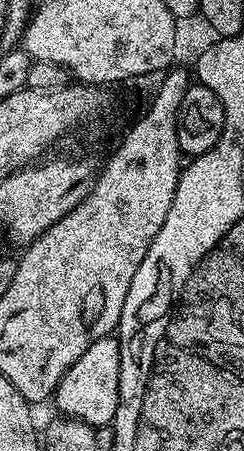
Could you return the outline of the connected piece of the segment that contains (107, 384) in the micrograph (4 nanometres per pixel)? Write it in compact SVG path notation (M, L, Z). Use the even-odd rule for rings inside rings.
M112 335L94 340L93 345L81 355L79 362L75 362L75 366L71 366L67 374L63 374L55 393L56 411L58 408L62 417L94 429L102 428L104 424L112 424L119 402L120 369L120 343Z

